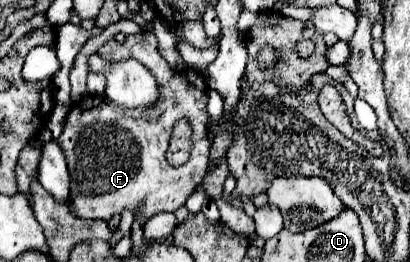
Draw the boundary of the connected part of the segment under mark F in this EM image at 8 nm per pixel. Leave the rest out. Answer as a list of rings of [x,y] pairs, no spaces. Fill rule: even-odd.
[[[145,30],[143,34],[137,36],[127,36],[125,42],[117,42],[113,38],[109,38],[99,50],[97,54],[103,56],[105,60],[110,62],[118,62],[125,58],[135,58],[141,64],[147,66],[147,70],[155,76],[157,80],[157,90],[159,90],[159,98],[157,102],[147,110],[147,108],[139,108],[139,110],[127,110],[121,106],[115,106],[113,102],[109,102],[105,96],[85,96],[83,100],[79,100],[65,122],[65,130],[59,136],[59,146],[65,154],[65,158],[69,158],[69,176],[73,176],[71,182],[71,208],[77,216],[81,218],[89,218],[89,220],[111,220],[113,214],[121,214],[123,210],[129,210],[135,218],[141,220],[141,226],[153,218],[159,212],[173,212],[179,206],[183,206],[187,202],[187,198],[197,190],[197,186],[201,184],[205,170],[207,170],[207,156],[209,156],[209,148],[211,142],[207,138],[207,124],[209,124],[209,114],[207,114],[207,84],[205,84],[205,76],[199,70],[193,68],[185,68],[185,72],[181,70],[173,70],[157,52],[157,38],[153,36],[151,30]],[[181,118],[187,118],[191,122],[193,134],[191,134],[191,158],[187,164],[173,168],[167,160],[165,160],[165,150],[169,146],[169,138],[173,132],[173,124]]]

